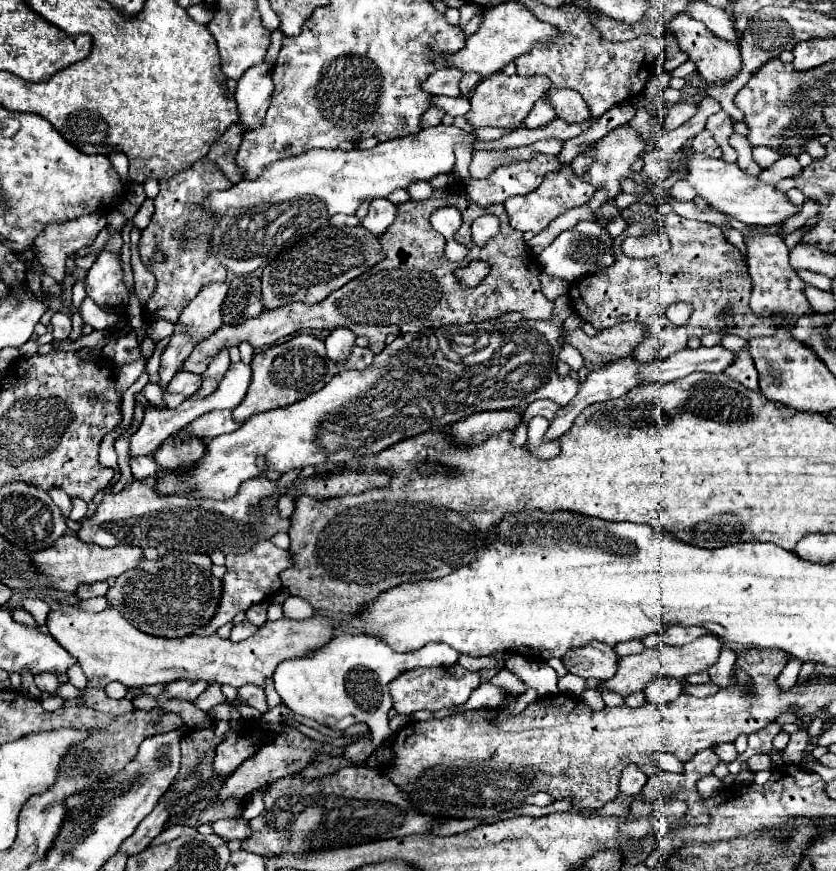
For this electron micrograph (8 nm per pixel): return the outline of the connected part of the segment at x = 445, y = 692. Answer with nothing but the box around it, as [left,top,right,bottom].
[389,665,481,715]

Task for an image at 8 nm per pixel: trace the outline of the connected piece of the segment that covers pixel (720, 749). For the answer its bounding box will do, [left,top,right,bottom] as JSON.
[713,743,737,763]

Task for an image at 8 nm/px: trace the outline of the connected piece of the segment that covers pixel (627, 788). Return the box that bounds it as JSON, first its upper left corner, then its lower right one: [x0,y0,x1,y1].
[619,765,647,795]

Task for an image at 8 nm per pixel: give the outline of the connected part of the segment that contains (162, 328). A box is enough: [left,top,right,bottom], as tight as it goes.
[147,319,173,345]

